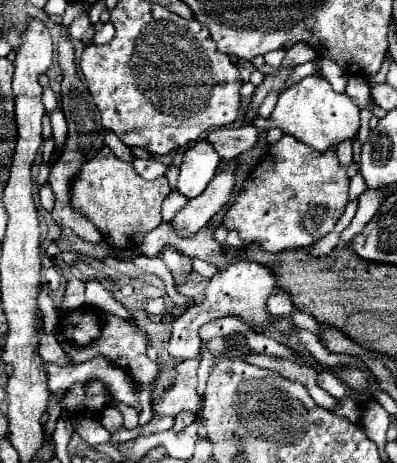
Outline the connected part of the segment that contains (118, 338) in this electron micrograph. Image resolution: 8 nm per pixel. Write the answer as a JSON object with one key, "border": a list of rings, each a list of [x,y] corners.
{"border":[[[106,314],[106,316],[102,316],[102,318],[104,318],[104,328],[102,328],[102,332],[98,334],[98,340],[92,342],[90,346],[74,346],[74,344],[70,344],[68,340],[64,340],[64,338],[60,338],[60,336],[56,336],[56,338],[58,338],[58,342],[62,344],[62,348],[70,354],[70,358],[72,358],[76,364],[86,362],[86,360],[90,360],[90,358],[94,358],[94,356],[98,356],[98,354],[104,354],[104,356],[108,356],[116,366],[124,366],[124,370],[126,370],[138,384],[152,384],[154,378],[158,376],[158,364],[146,358],[146,348],[148,348],[148,336],[146,336],[146,332],[140,330],[140,328],[130,326],[124,318],[112,316],[112,314]]]}

